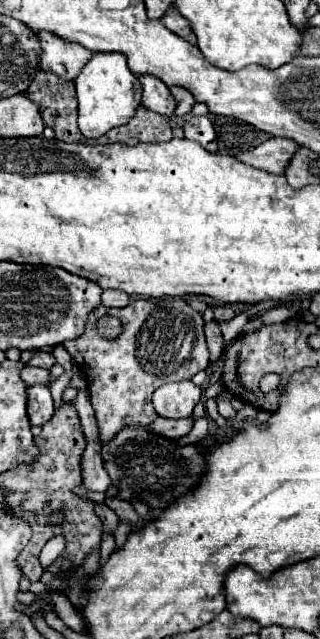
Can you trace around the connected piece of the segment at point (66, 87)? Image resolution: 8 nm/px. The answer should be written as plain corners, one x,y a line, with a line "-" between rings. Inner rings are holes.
39,71
25,95
39,105
41,117
47,127
55,131
55,137
65,143
87,141
77,127
77,99
73,81
59,79
53,73

